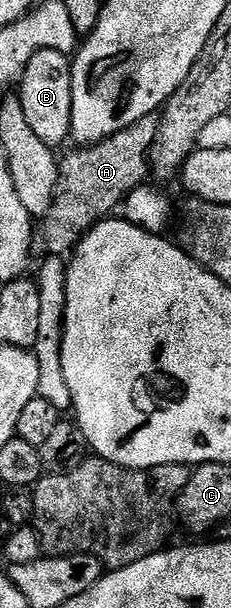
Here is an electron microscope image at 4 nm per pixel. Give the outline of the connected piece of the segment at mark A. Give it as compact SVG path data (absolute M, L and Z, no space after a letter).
M147 117L130 127L117 131L103 143L74 149L66 160L57 164L58 183L54 186L54 201L46 214L41 216L36 234L32 239L35 252L46 255L65 256L78 246L87 231L95 223L107 218L114 206L121 204L135 187L143 184L150 171L150 146L154 144L154 132L158 129L158 119Z

